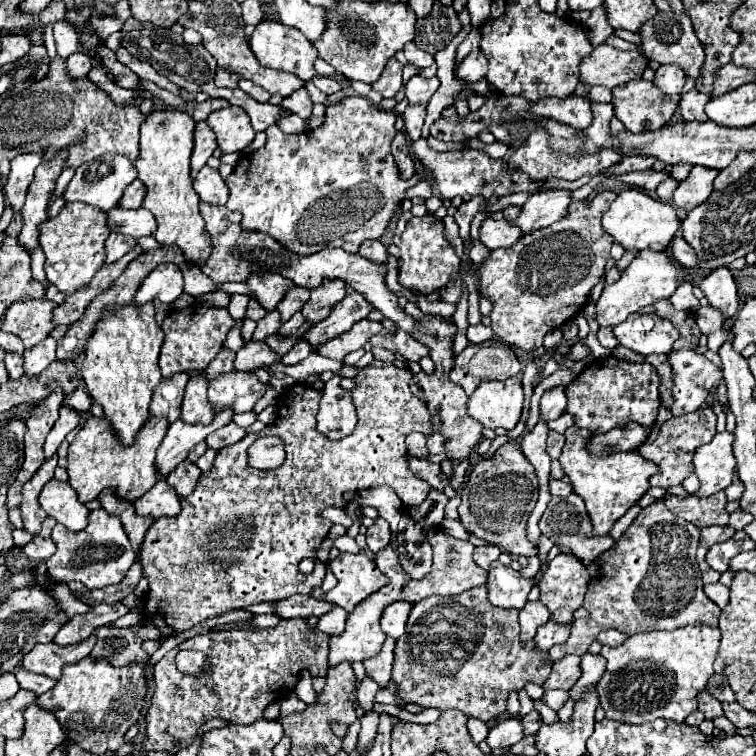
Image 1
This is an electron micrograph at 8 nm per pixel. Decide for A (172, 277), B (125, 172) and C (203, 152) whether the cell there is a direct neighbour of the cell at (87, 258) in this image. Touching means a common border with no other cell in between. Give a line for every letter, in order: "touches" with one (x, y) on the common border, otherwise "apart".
A: apart
B: touches (87, 204)
C: apart

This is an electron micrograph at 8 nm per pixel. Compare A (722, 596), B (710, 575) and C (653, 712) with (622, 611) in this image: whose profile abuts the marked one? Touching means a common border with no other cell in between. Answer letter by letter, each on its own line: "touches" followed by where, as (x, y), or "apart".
A: touches (710, 598)
B: touches (700, 573)
C: touches (673, 629)

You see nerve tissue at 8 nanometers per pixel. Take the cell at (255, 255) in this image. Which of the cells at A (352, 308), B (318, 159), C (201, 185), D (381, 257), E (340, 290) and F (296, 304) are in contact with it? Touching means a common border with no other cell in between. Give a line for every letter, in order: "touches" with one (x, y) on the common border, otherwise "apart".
A: touches (363, 296)
B: touches (280, 242)
C: touches (212, 203)
D: touches (371, 260)
E: touches (332, 279)
F: touches (302, 286)

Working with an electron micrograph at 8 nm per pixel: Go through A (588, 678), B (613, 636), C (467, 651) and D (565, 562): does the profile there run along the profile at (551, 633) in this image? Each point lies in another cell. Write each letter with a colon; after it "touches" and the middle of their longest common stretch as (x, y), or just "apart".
A: apart
B: apart
C: touches (538, 647)
D: touches (560, 623)

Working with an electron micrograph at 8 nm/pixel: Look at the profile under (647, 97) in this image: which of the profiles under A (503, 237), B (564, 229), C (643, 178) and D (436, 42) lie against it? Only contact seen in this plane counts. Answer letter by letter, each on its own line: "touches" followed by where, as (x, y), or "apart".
A: apart
B: apart
C: apart
D: apart

